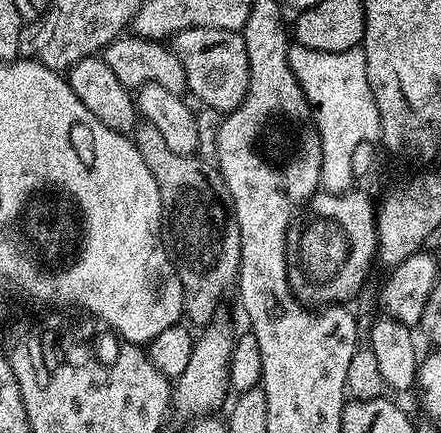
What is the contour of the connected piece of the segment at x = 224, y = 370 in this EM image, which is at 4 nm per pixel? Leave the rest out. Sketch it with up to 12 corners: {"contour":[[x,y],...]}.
{"contour":[[226,323],[201,328],[172,407],[206,417],[230,391],[236,338]]}

